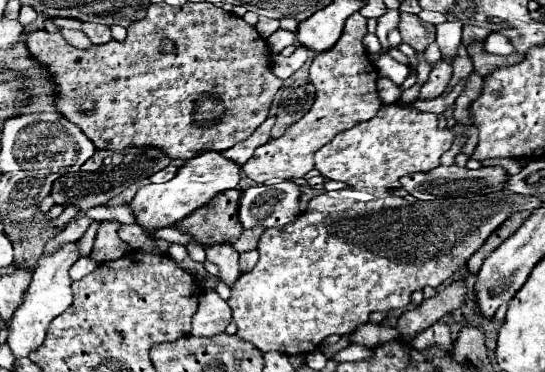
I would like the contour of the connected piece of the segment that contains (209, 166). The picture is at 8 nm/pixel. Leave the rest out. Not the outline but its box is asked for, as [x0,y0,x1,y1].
[131,151,241,229]

